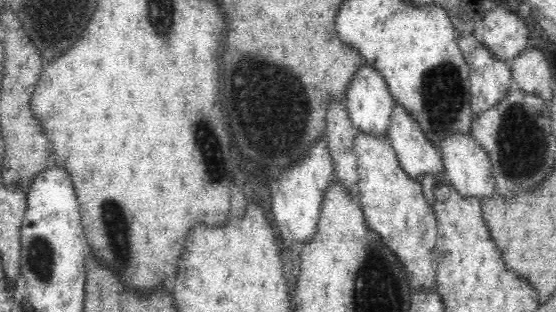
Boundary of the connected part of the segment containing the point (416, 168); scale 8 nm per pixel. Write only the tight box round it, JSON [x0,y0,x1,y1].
[387,101,443,180]

